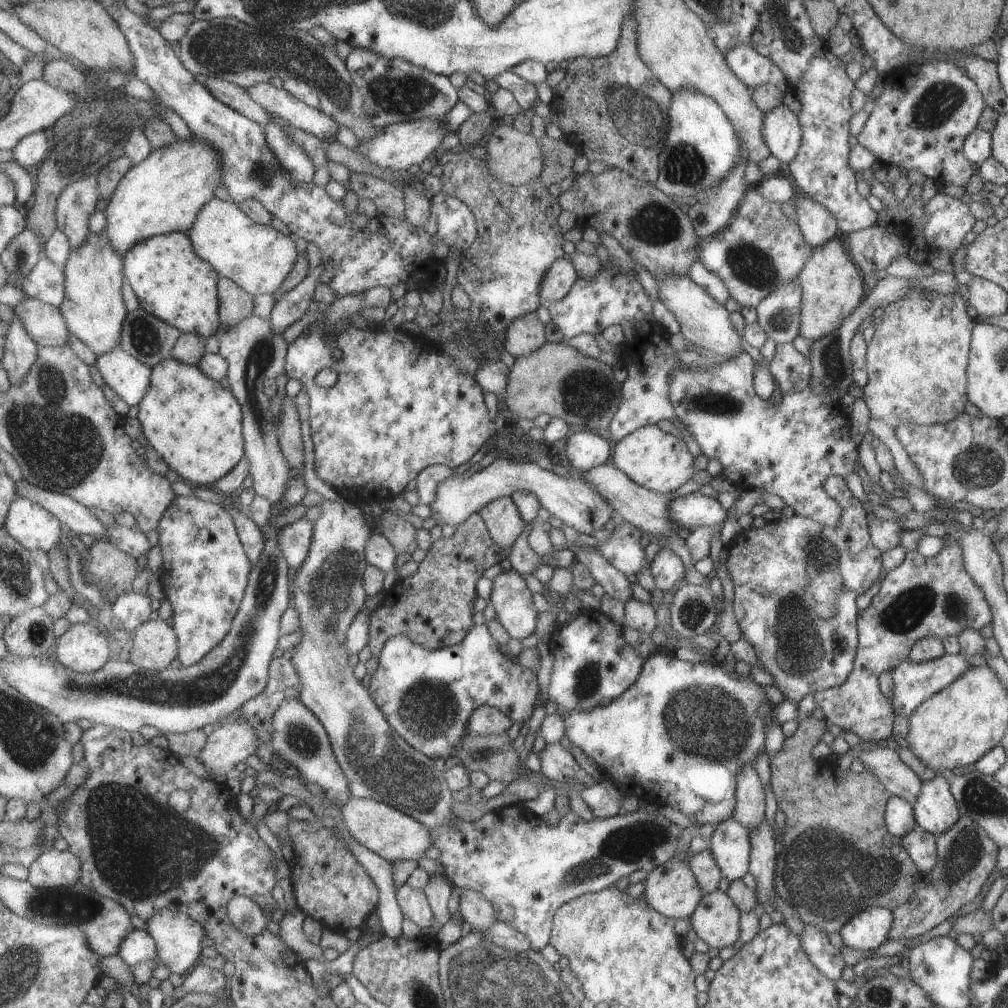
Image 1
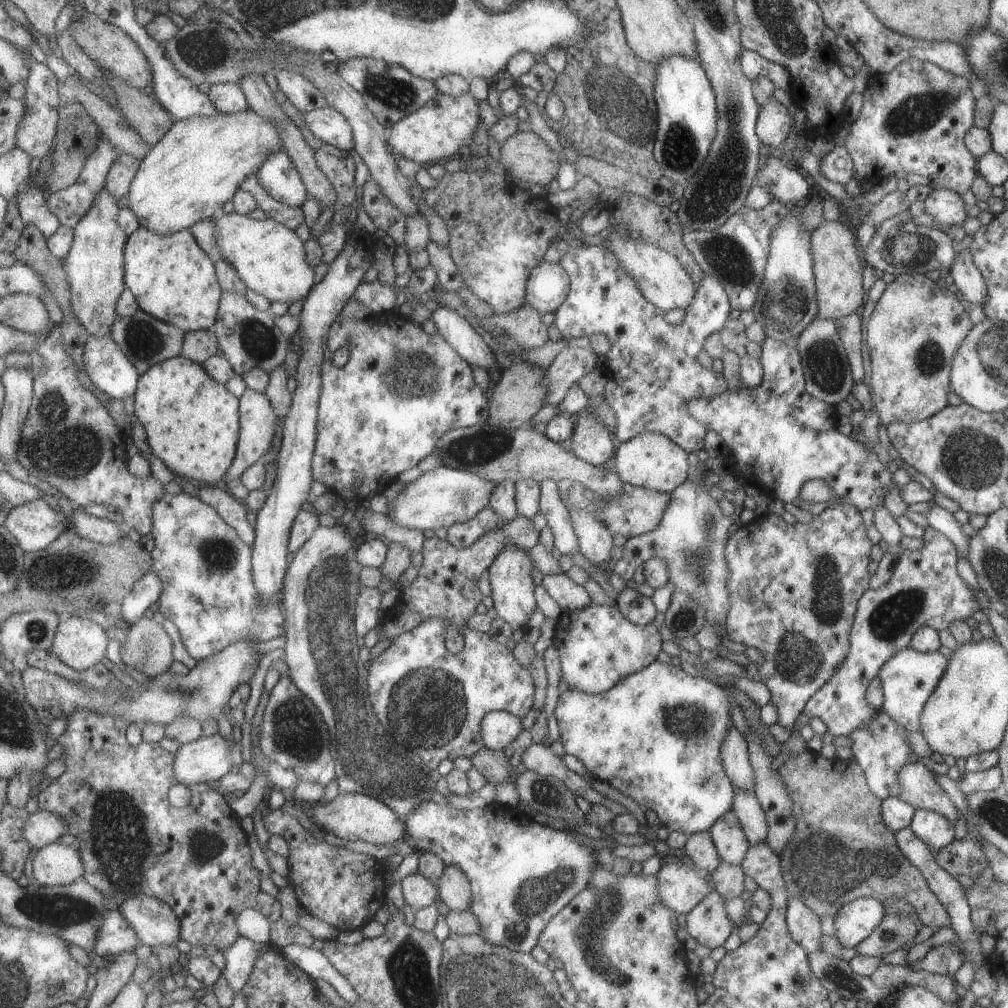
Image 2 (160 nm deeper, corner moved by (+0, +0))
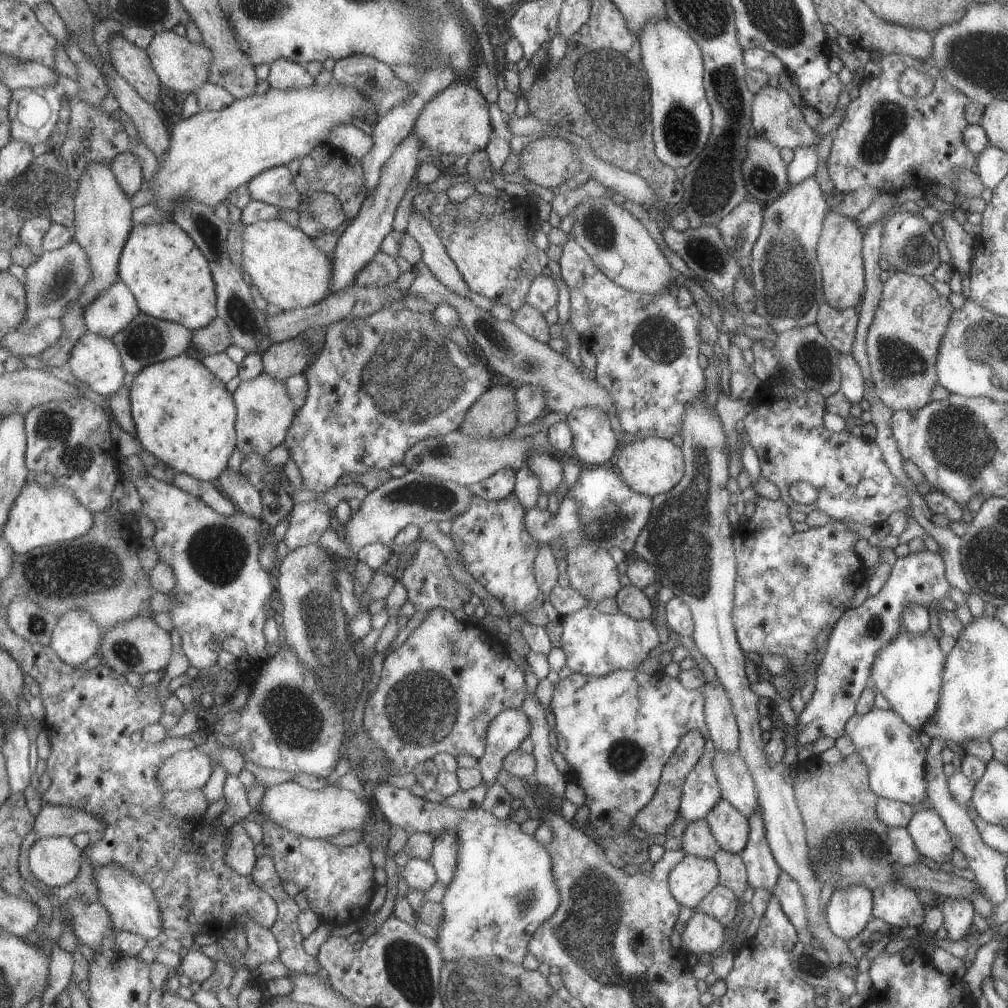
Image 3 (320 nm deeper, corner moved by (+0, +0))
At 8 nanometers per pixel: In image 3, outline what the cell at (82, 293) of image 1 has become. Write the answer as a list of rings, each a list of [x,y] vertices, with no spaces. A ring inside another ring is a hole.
[[[91,162],[83,172],[81,184],[76,194],[76,227],[73,230],[75,240],[83,246],[83,250],[90,256],[93,266],[93,280],[87,284],[85,292],[81,294],[79,303],[83,308],[91,306],[99,294],[115,286],[120,279],[119,266],[125,246],[134,230],[135,206],[131,196],[119,186],[112,164]]]

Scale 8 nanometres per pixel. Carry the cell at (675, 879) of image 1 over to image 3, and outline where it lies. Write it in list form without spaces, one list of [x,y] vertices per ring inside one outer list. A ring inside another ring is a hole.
[[[685,854],[683,860],[667,876],[667,888],[671,897],[693,911],[701,898],[717,885],[717,868],[712,859],[703,860]]]

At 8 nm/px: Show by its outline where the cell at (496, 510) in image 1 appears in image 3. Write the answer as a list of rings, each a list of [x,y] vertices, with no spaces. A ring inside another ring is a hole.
[[[503,468],[488,480],[469,486],[469,490],[473,490],[475,495],[485,500],[505,500],[516,490],[517,474],[517,470],[513,468]]]

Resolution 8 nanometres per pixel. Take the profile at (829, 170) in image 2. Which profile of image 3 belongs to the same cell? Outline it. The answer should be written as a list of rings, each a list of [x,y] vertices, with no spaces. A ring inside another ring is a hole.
[[[815,145],[801,146],[801,148],[795,148],[793,152],[793,161],[787,164],[787,187],[791,187],[809,176],[813,176],[813,180],[815,180],[817,169],[820,166],[823,169],[827,168],[827,158],[822,163],[819,161]]]

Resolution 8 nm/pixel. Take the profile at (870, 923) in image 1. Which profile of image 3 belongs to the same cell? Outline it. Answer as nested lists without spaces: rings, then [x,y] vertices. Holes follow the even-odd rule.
[[[859,884],[834,890],[825,908],[826,922],[837,938],[848,942],[872,918],[871,892]]]

